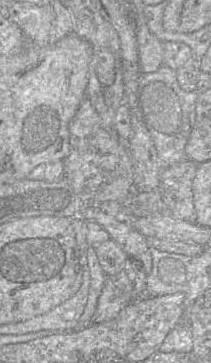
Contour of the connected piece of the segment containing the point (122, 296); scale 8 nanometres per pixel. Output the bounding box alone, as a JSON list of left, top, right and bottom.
[92,277,139,323]

